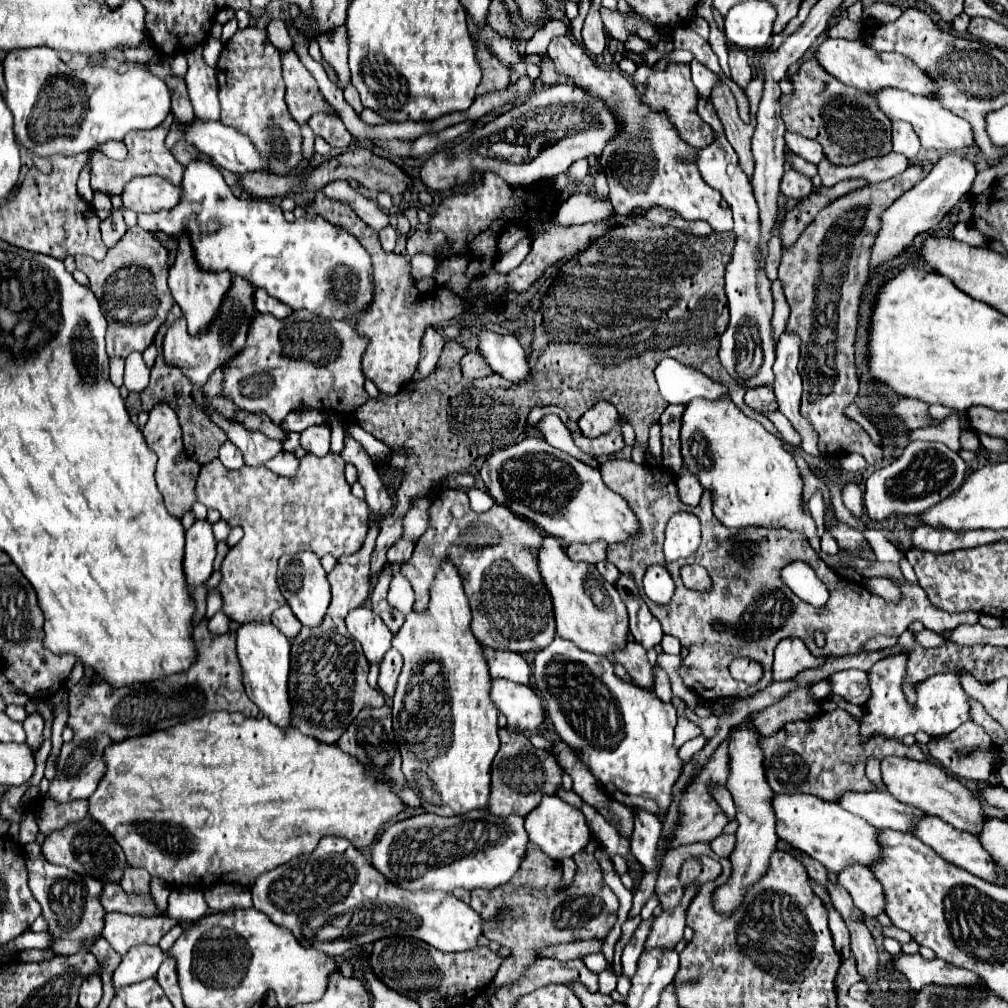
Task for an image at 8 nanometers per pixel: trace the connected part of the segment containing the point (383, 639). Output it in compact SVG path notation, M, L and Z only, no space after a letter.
M360 606L346 616L346 628L350 636L360 642L368 664L380 664L382 656L390 650L392 640L392 632L386 628L382 618L368 606Z

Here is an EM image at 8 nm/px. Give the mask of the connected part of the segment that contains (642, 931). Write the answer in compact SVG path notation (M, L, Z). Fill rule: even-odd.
M654 918L642 920L640 926L636 928L636 932L632 934L630 942L622 950L622 968L624 968L626 976L632 976L636 972L636 962L638 962L638 956L642 954L642 950L644 950L644 942L646 942L646 938L650 934L652 922L654 922Z

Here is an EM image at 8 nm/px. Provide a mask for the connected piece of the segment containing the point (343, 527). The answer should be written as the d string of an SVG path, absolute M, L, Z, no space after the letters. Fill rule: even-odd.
M326 454L322 458L318 456L304 456L300 458L300 466L296 476L278 476L270 472L266 466L244 466L240 470L230 472L222 466L220 460L212 460L210 464L204 464L196 482L196 494L198 502L202 502L206 508L216 508L220 512L220 518L226 520L232 526L232 516L238 516L236 524L242 526L244 536L242 540L226 554L222 562L220 572L222 580L218 584L218 592L222 596L222 612L234 620L234 622L270 622L270 614L284 606L286 600L282 600L282 594L276 584L276 564L282 554L294 554L300 550L310 550L316 556L332 554L334 558L354 554L362 548L366 532L370 528L370 512L368 504L364 500L358 500L350 492L350 484L344 478L344 466L346 462L338 454Z

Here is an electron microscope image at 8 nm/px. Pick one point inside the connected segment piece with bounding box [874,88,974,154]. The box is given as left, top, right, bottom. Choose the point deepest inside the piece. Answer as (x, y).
(938, 129)

